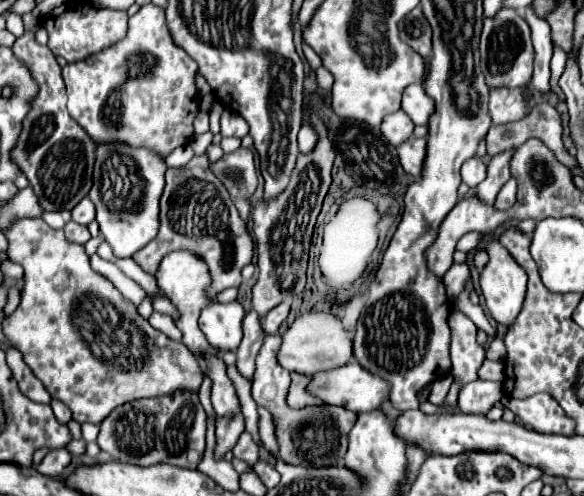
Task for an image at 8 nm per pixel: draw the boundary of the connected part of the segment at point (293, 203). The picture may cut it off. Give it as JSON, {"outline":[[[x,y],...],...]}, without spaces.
{"outline":[[[312,114],[310,116],[316,130],[320,130],[320,142],[316,150],[308,156],[300,154],[296,170],[292,172],[292,184],[288,190],[272,200],[260,202],[252,208],[254,218],[254,240],[258,252],[258,282],[252,288],[252,306],[260,316],[266,316],[272,308],[286,300],[286,294],[300,294],[306,286],[306,266],[308,266],[308,248],[312,242],[312,228],[316,216],[322,208],[322,200],[330,188],[330,170],[334,162],[334,148],[326,136],[324,124]]]}

